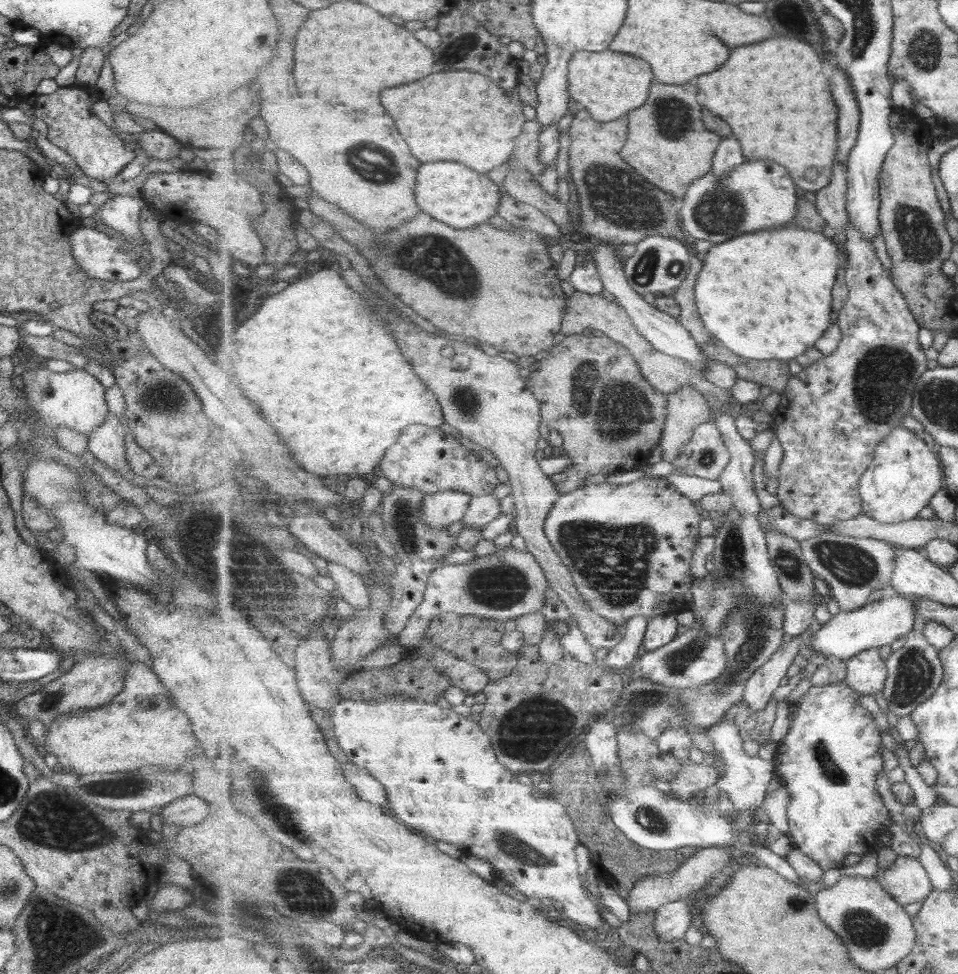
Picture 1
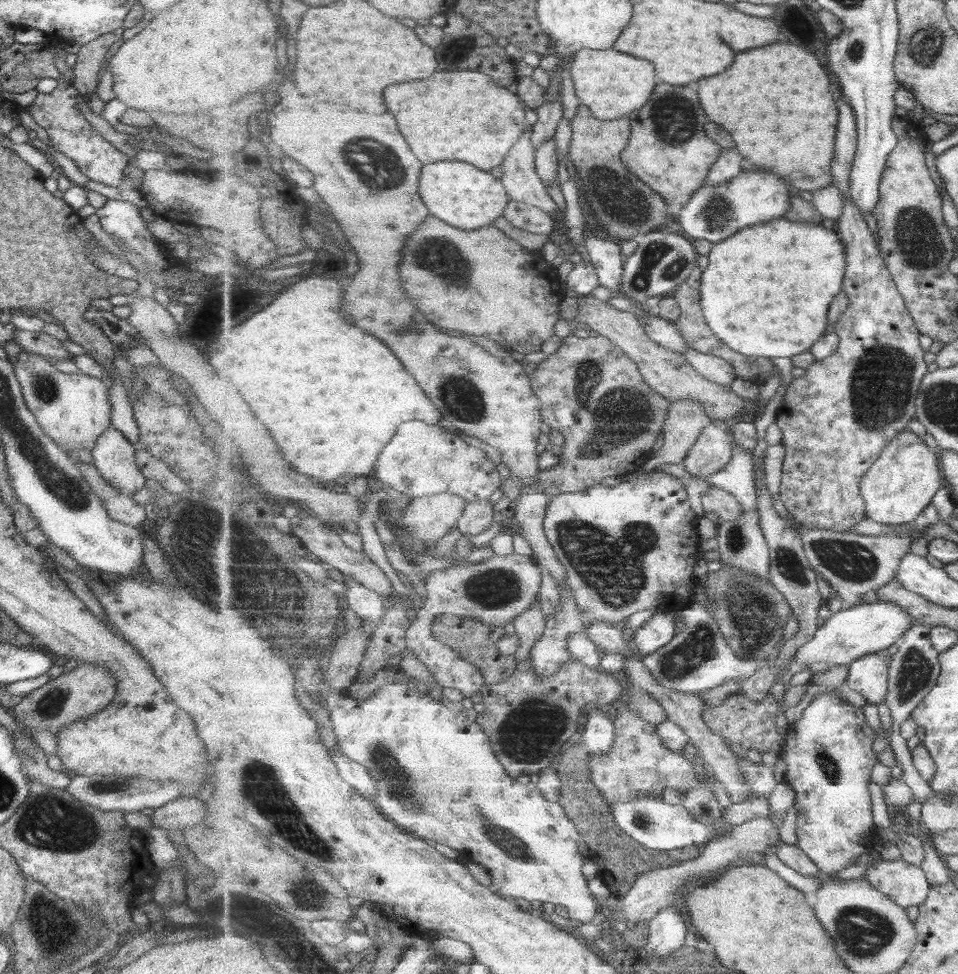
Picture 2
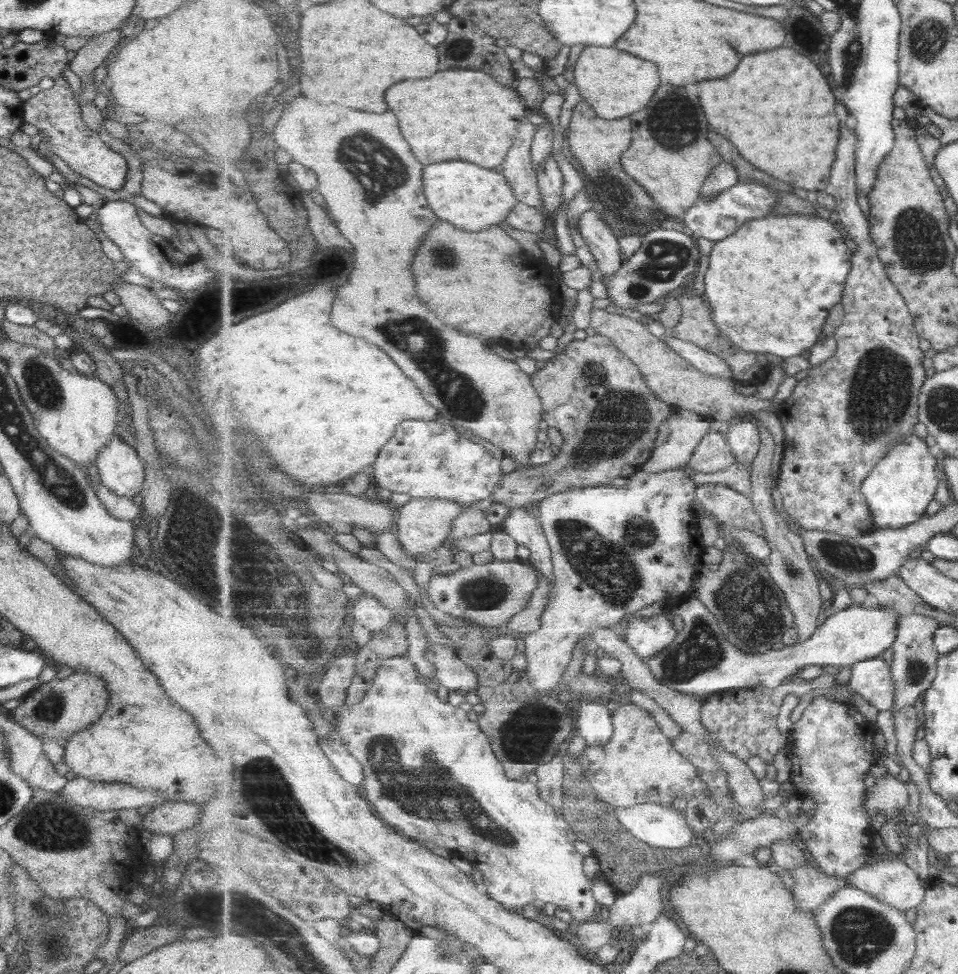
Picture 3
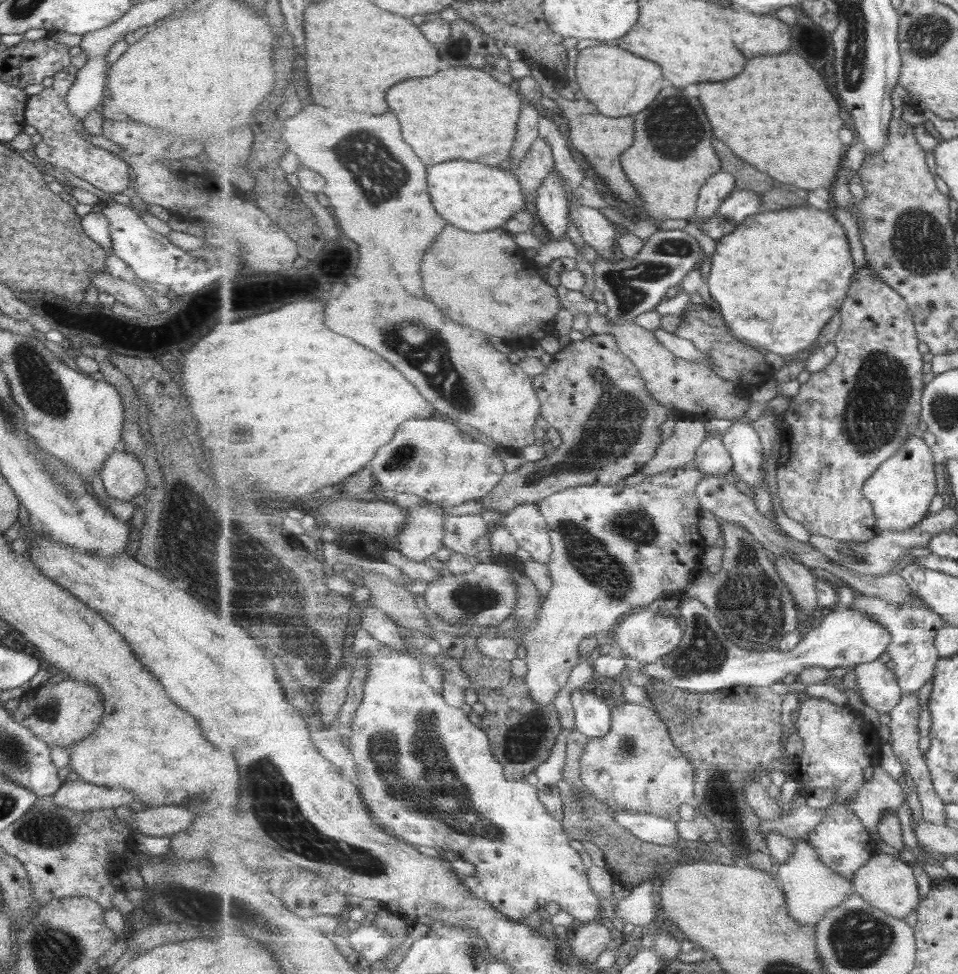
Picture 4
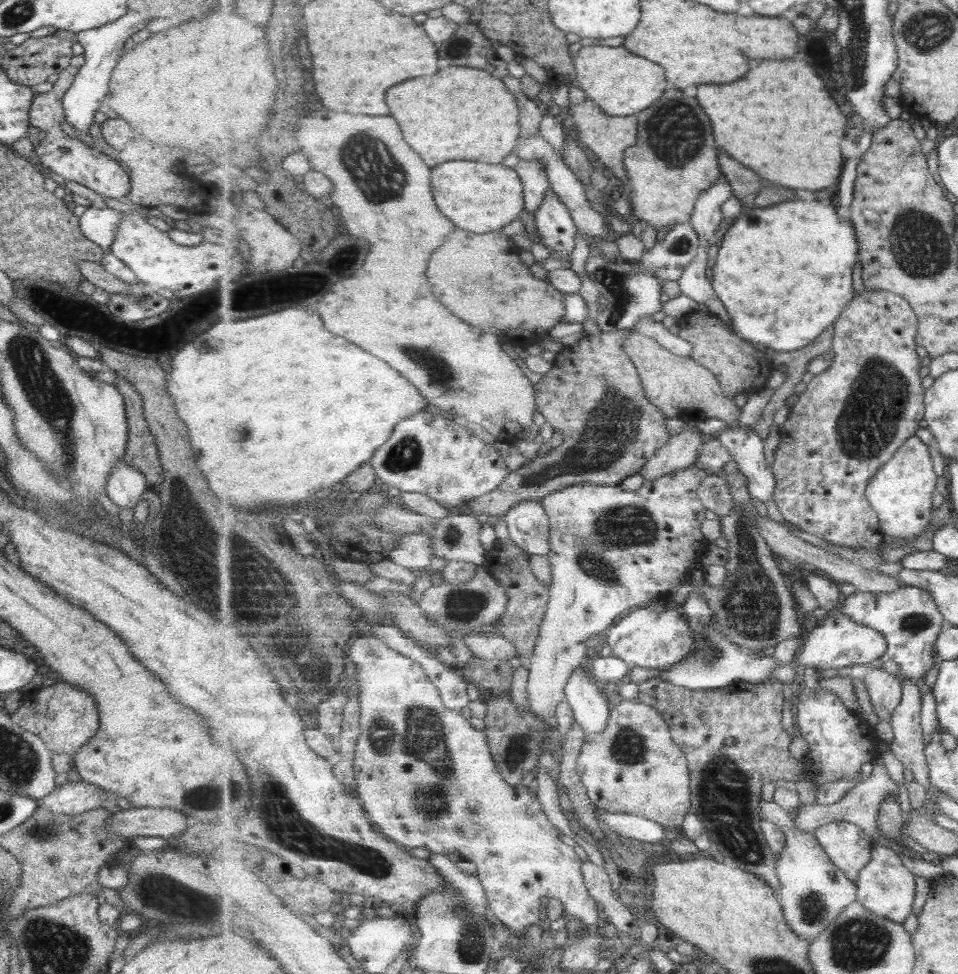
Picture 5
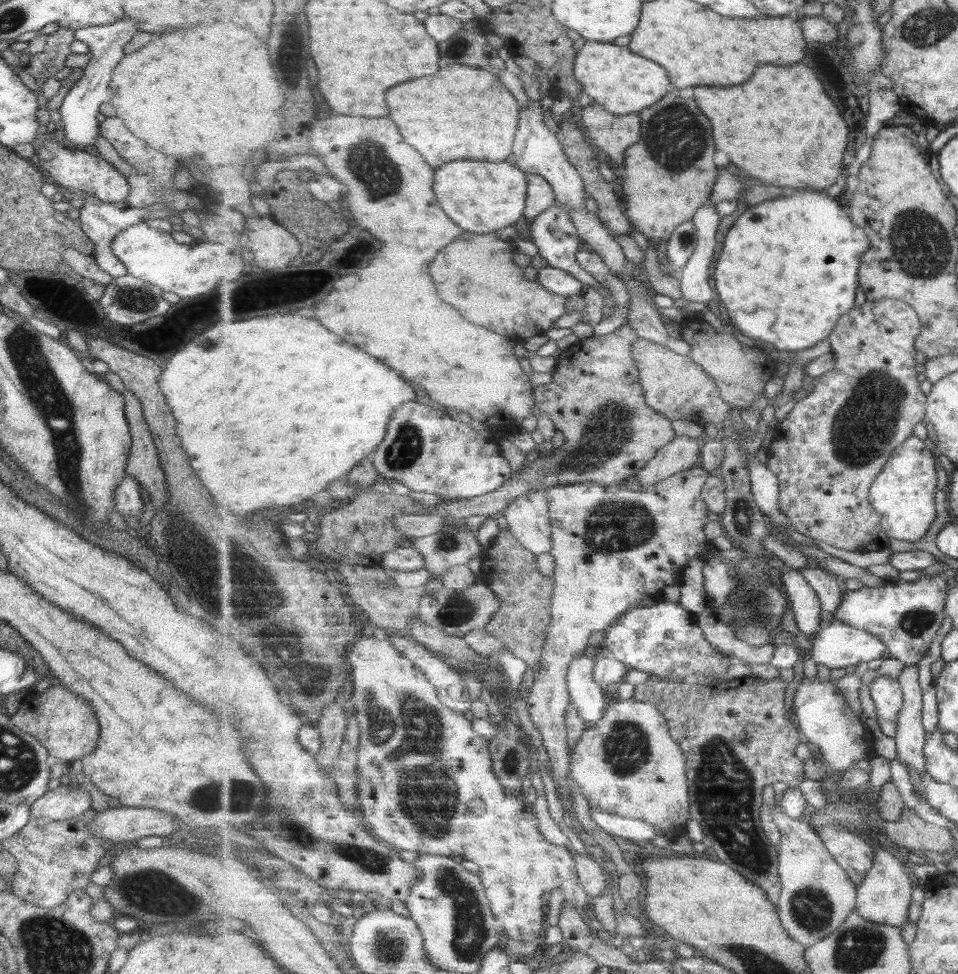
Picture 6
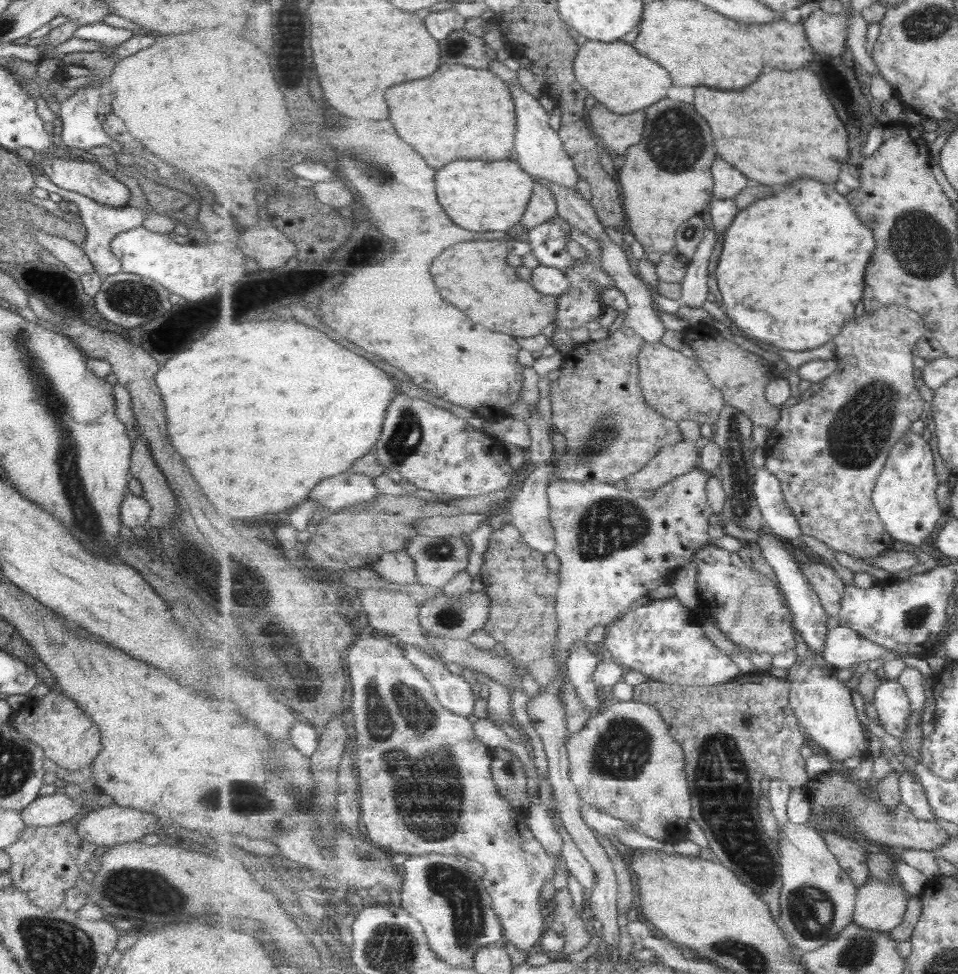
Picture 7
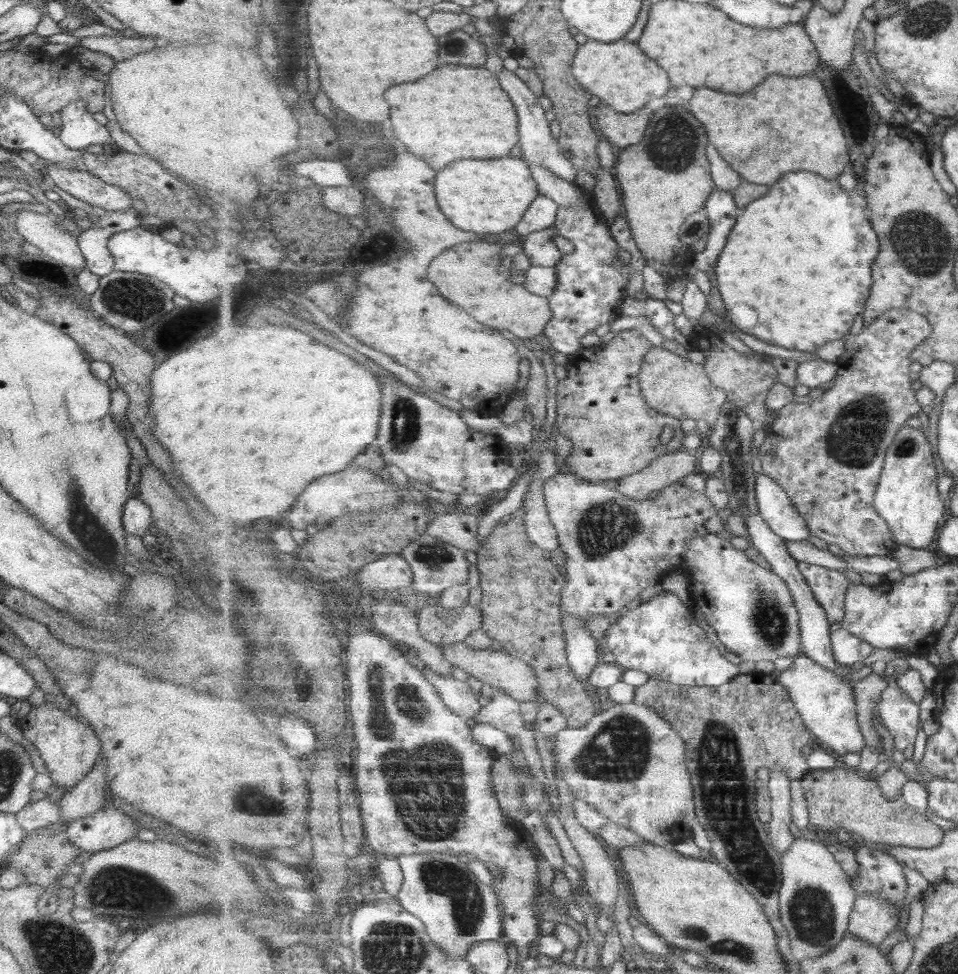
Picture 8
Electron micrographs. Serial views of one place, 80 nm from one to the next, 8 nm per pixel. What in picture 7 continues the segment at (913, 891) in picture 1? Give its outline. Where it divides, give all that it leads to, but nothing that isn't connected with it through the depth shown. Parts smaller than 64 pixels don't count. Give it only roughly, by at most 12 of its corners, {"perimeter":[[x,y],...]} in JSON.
{"perimeter":[[894,867],[859,889],[855,923],[889,933],[904,922],[907,891]]}

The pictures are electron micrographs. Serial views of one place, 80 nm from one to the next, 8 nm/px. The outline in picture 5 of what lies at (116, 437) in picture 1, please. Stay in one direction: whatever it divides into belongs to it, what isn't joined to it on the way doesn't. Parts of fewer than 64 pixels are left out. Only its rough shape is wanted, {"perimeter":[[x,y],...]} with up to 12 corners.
{"perimeter":[[122,461],[103,490],[123,510],[147,490],[141,472]]}

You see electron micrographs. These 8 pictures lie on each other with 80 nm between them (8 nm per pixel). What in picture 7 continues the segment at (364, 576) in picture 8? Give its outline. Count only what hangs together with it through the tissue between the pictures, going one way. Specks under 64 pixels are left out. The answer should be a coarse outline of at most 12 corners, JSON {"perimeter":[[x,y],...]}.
{"perimeter":[[407,550],[386,553],[371,567],[404,588],[418,582]]}

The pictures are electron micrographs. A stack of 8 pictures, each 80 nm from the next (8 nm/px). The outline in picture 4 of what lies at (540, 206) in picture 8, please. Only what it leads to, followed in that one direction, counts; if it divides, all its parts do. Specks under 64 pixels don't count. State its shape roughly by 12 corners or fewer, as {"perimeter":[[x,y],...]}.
{"perimeter":[[538,138],[514,170],[534,207],[554,168],[551,143]]}

